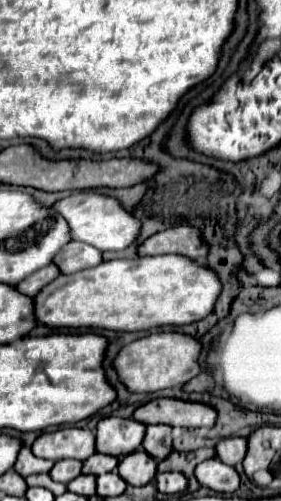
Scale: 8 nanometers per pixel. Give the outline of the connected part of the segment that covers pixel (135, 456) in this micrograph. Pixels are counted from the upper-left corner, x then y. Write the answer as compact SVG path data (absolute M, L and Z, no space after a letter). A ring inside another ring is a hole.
M137 449L135 453L121 457L117 473L129 485L147 485L157 473L157 461L151 455L143 453L143 449Z

